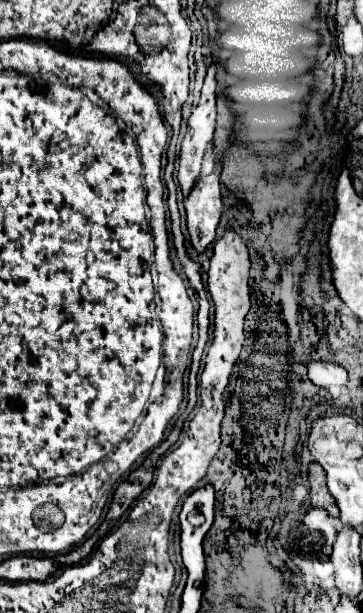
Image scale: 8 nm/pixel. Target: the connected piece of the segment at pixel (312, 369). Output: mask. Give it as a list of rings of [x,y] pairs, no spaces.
[[[309,362],[309,380],[319,388],[331,388],[331,386],[343,386],[347,382],[347,372],[335,362]]]

